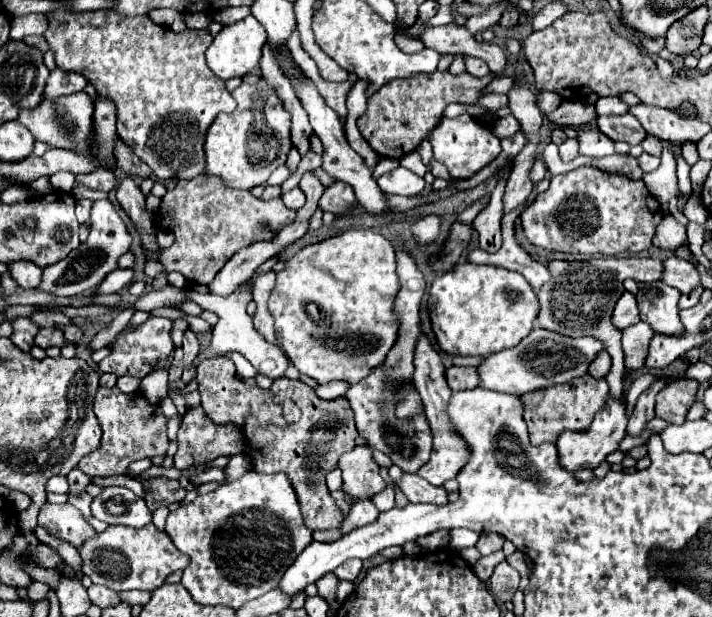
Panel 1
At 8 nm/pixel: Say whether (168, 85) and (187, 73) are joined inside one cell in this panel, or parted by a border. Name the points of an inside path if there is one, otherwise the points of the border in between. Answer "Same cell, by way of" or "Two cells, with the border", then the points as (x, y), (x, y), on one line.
Same cell, by way of (176, 79)

